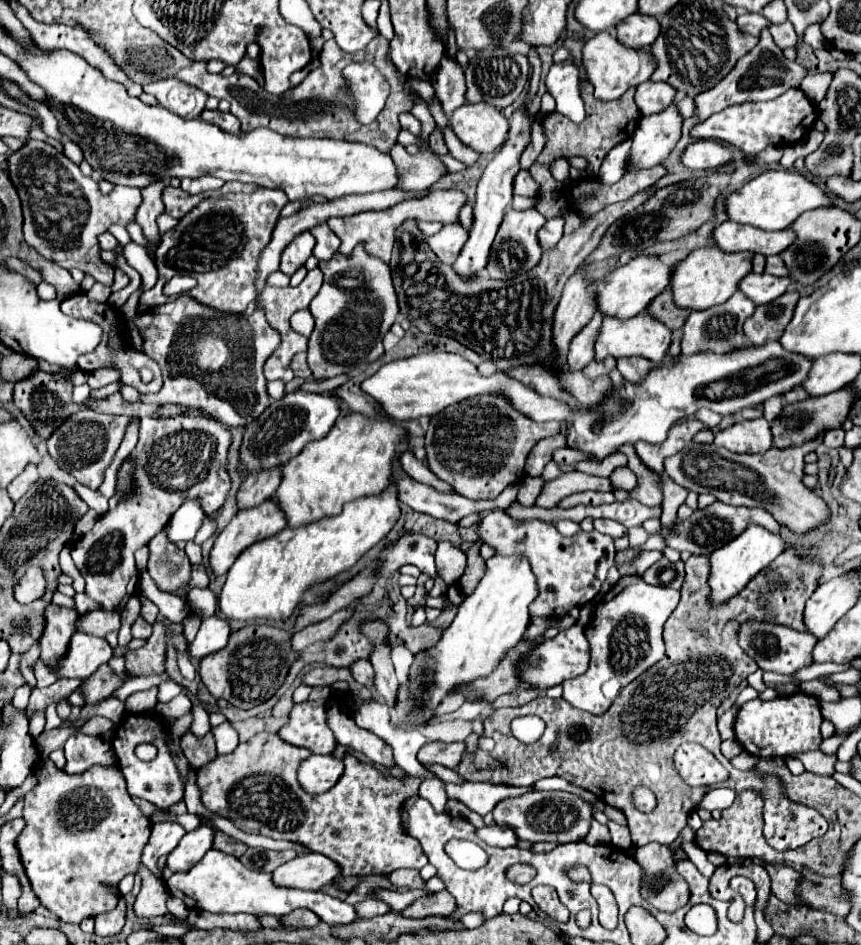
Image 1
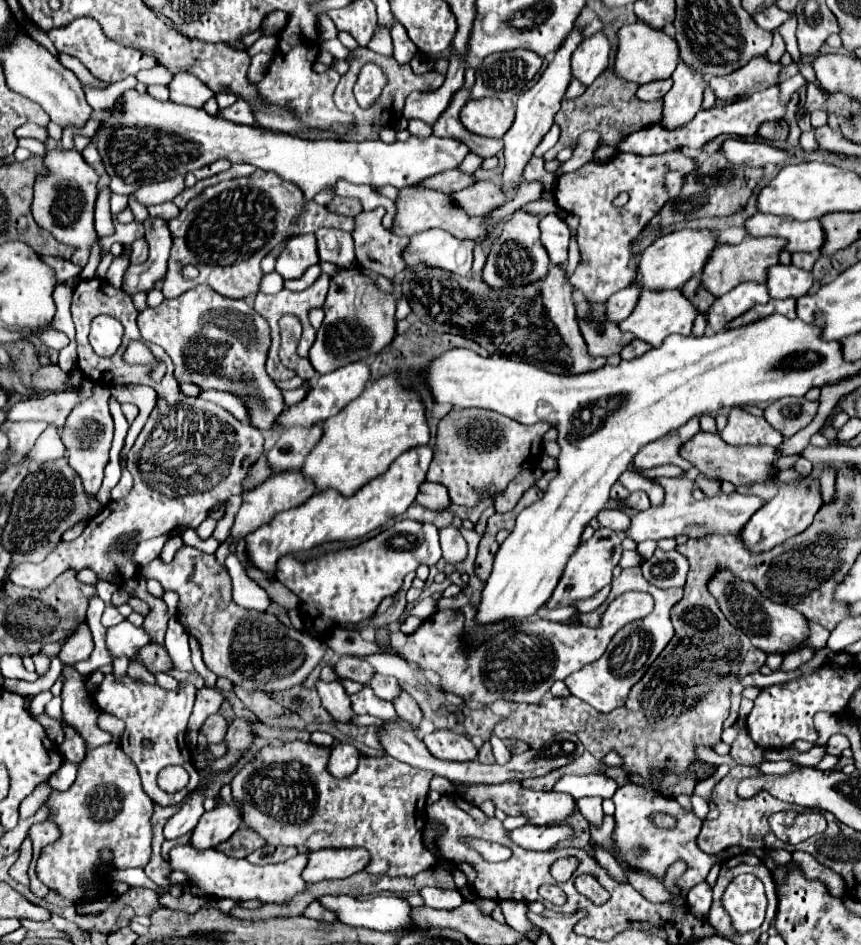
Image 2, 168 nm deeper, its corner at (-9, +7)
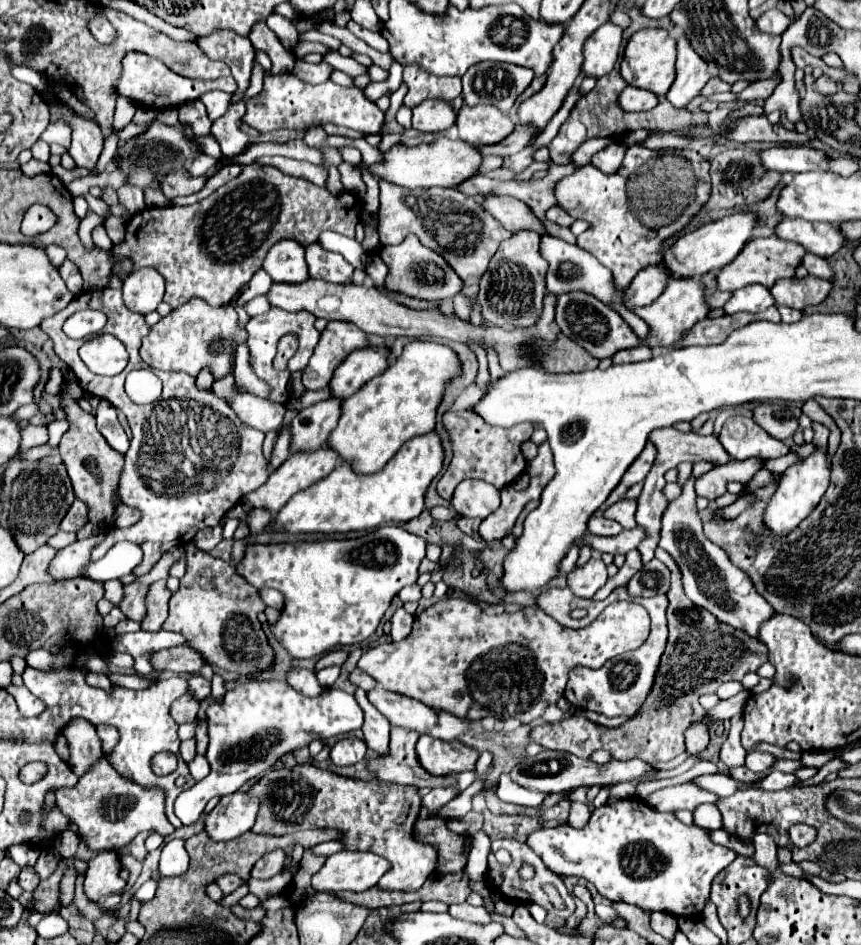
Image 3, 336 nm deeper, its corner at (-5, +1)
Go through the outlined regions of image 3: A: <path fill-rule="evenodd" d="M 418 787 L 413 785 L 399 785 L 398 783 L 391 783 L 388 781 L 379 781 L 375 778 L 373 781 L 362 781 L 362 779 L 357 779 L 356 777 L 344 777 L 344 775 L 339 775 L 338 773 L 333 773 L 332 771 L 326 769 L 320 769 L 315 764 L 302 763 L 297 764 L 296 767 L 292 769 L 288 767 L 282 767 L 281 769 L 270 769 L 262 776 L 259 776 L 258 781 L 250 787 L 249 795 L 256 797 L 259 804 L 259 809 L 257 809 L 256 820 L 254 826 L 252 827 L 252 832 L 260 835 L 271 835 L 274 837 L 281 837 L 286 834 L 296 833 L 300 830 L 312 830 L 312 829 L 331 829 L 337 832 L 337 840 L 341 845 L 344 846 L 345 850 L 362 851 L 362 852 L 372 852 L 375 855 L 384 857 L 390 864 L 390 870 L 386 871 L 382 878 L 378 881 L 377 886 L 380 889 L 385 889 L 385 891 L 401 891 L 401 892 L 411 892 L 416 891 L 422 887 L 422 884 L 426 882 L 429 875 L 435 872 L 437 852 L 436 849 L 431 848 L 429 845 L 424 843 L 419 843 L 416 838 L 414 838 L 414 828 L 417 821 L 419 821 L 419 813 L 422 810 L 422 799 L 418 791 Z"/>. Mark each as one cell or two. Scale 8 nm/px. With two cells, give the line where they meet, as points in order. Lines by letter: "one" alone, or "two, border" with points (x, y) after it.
A: one

